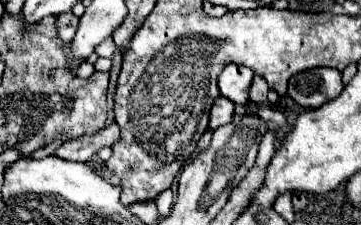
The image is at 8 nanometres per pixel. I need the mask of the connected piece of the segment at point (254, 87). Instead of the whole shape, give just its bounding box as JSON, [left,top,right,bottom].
[249,74,269,102]

